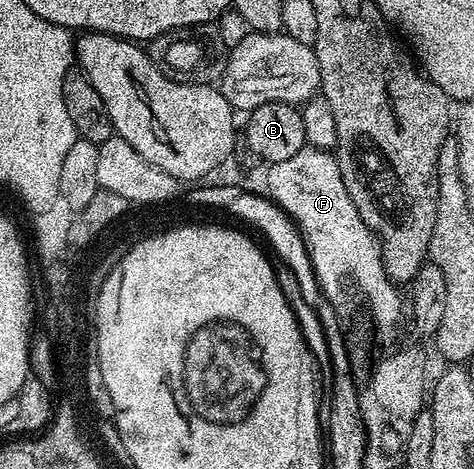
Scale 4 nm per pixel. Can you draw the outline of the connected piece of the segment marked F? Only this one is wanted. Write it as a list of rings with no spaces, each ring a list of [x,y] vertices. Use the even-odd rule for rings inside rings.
[[[305,147],[290,155],[290,159],[271,162],[267,169],[267,196],[295,221],[321,286],[336,285],[349,277],[364,296],[377,331],[384,337],[390,336],[399,327],[400,316],[405,316],[406,301],[400,298],[401,290],[384,270],[380,241],[358,215],[354,199],[350,199],[346,183],[342,183],[335,156],[326,149]]]

